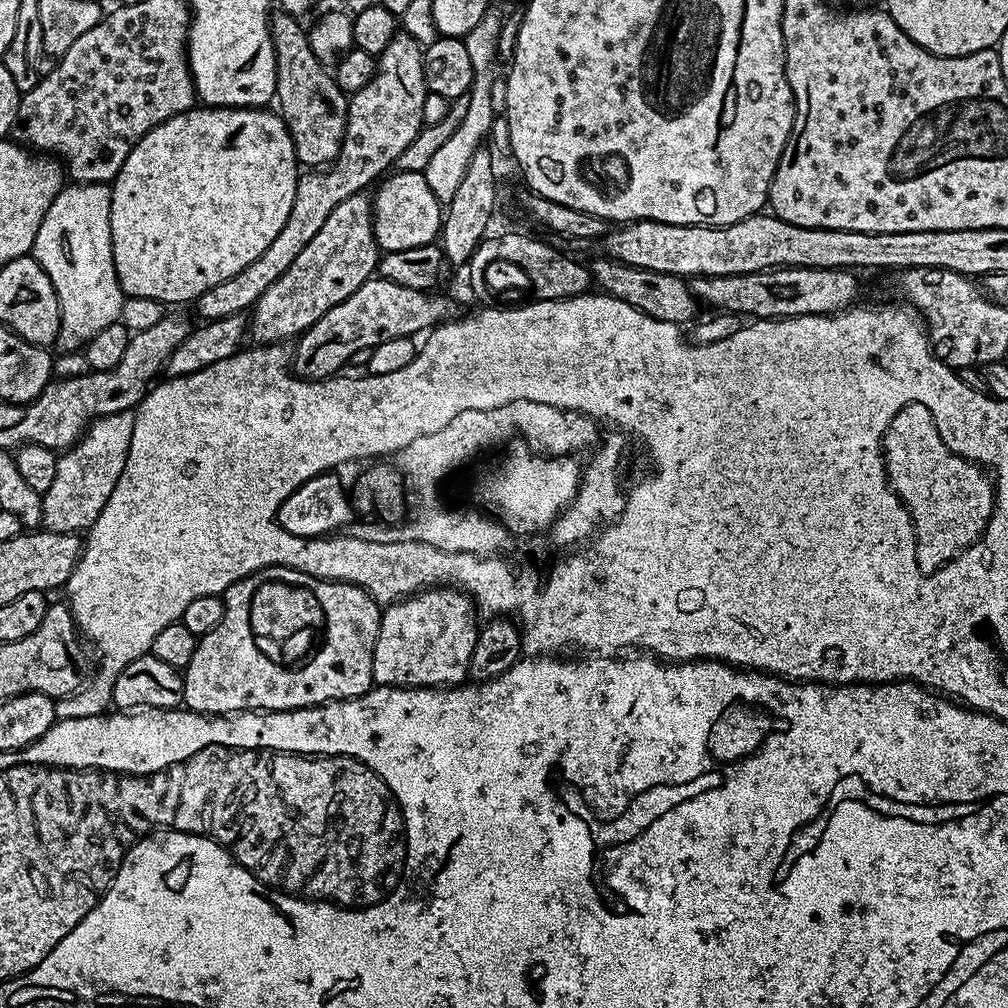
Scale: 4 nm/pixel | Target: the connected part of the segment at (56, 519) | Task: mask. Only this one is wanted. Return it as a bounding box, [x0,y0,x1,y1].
[42,410,134,533]

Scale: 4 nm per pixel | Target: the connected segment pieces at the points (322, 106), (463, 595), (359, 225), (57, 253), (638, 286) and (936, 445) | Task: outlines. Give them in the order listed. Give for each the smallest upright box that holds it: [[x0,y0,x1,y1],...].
[[269,10,348,168],[372,586,481,688],[250,191,381,346],[30,183,126,353],[590,254,697,326],[882,404,996,572]]

